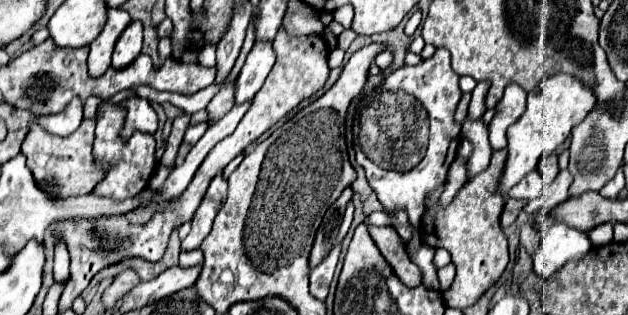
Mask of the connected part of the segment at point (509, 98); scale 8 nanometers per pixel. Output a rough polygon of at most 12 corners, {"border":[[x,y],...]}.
{"border":[[506,86],[488,124],[492,150],[506,148],[506,130],[524,114],[526,90]]}

